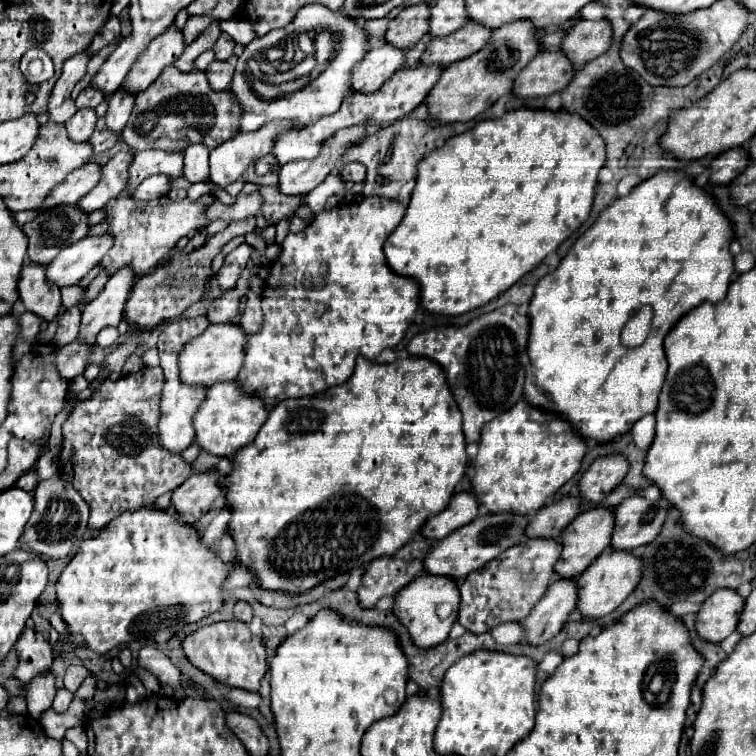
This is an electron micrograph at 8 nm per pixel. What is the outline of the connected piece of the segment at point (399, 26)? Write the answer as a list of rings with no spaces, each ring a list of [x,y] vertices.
[[[414,4],[402,8],[402,12],[390,20],[386,40],[398,48],[414,48],[416,42],[428,32],[430,4]]]

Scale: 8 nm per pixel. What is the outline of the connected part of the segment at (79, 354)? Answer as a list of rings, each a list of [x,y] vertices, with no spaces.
[[[80,340],[58,348],[56,366],[58,366],[60,376],[66,380],[80,376],[88,364],[92,352],[94,352],[94,346],[88,346],[86,342],[80,342]]]

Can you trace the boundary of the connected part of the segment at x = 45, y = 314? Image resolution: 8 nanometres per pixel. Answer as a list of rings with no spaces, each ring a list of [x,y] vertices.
[[[24,262],[20,282],[18,282],[18,294],[26,310],[42,316],[46,322],[50,322],[60,308],[60,288],[48,286],[44,282],[44,266],[36,266],[32,262]]]

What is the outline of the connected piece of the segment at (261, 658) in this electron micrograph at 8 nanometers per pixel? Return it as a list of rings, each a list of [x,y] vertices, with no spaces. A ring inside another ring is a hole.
[[[240,620],[230,622],[216,622],[204,628],[198,628],[184,640],[184,652],[192,660],[194,666],[212,674],[218,682],[244,688],[244,690],[258,690],[260,680],[264,678],[268,664],[266,664],[266,648],[260,636],[254,636],[248,624]]]

